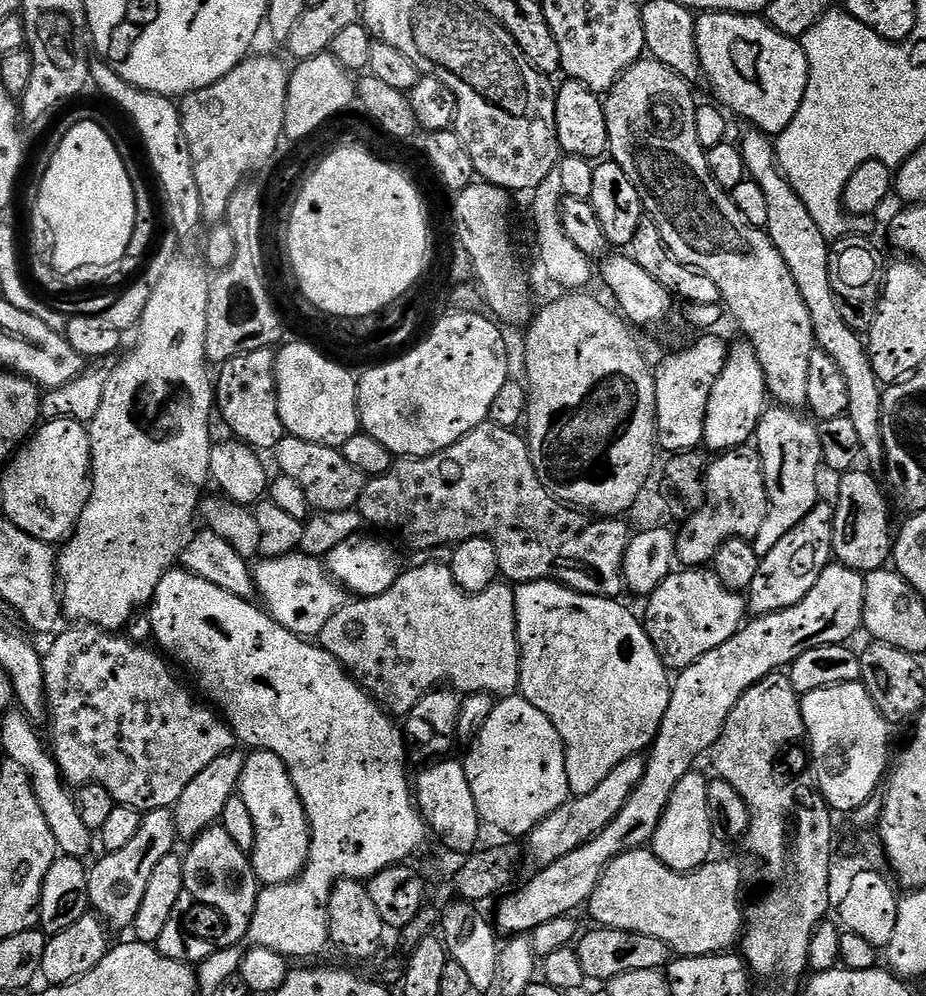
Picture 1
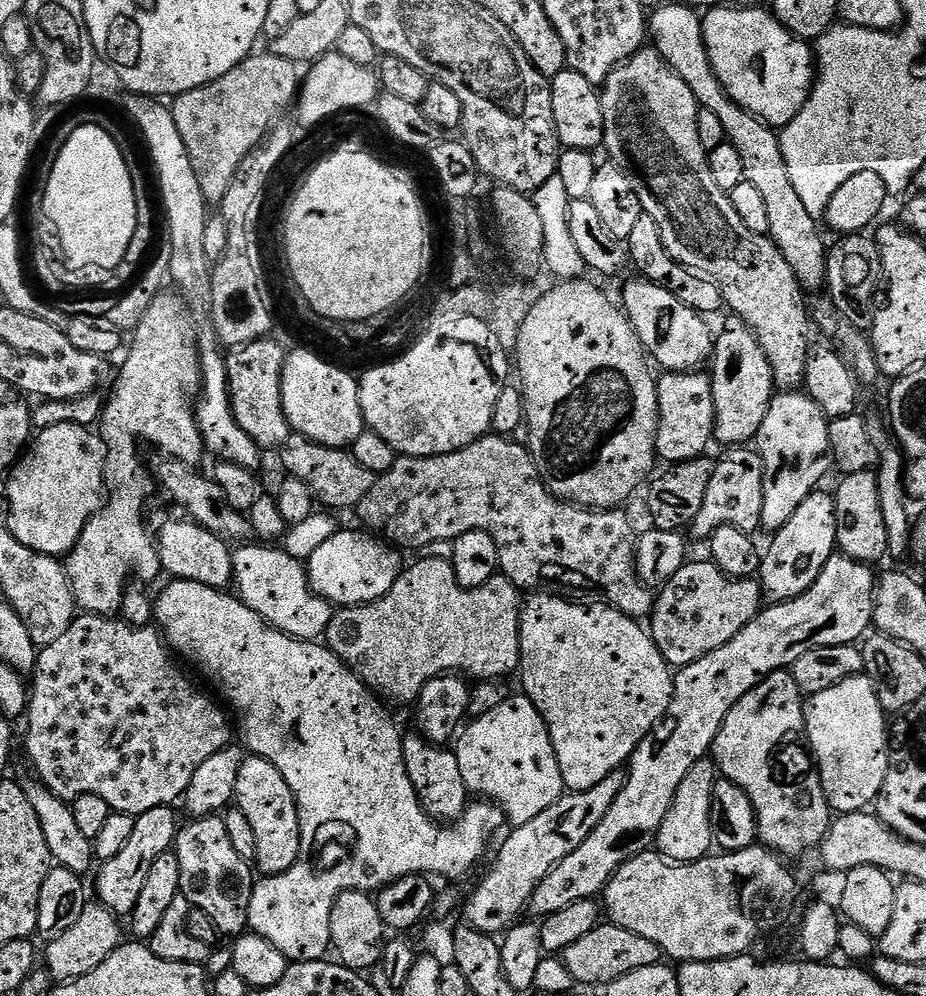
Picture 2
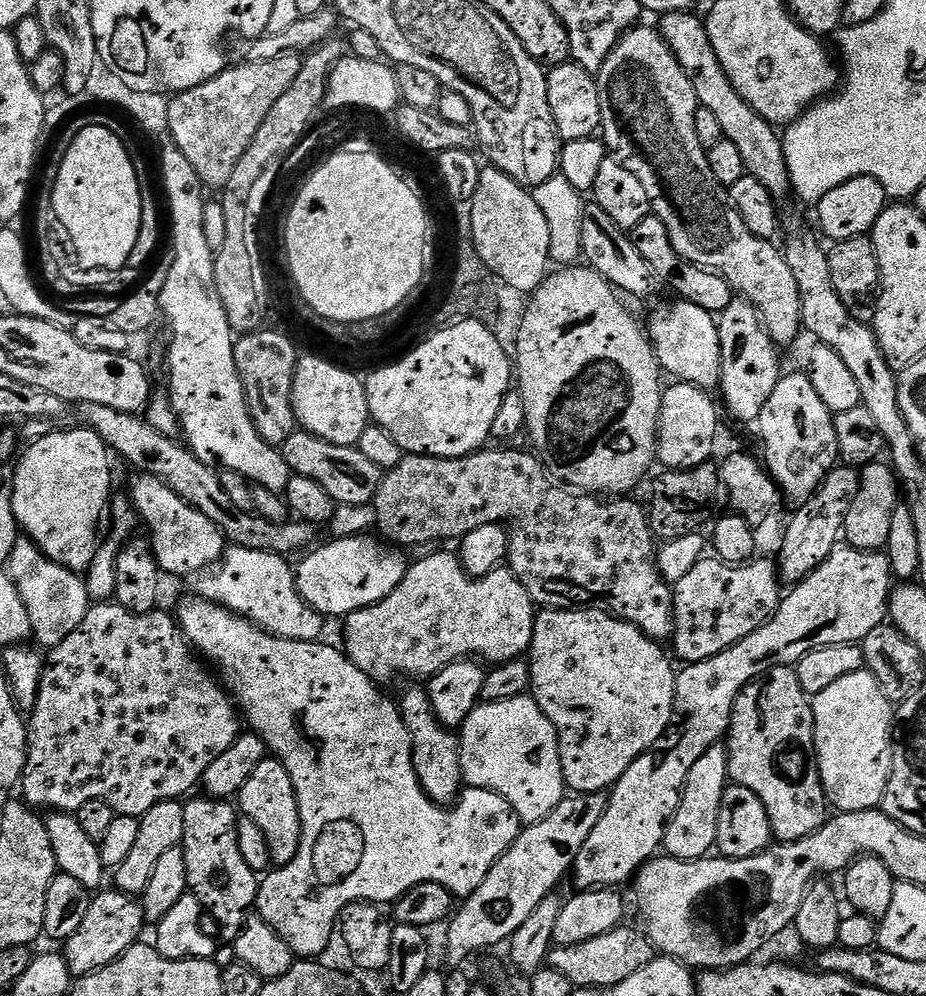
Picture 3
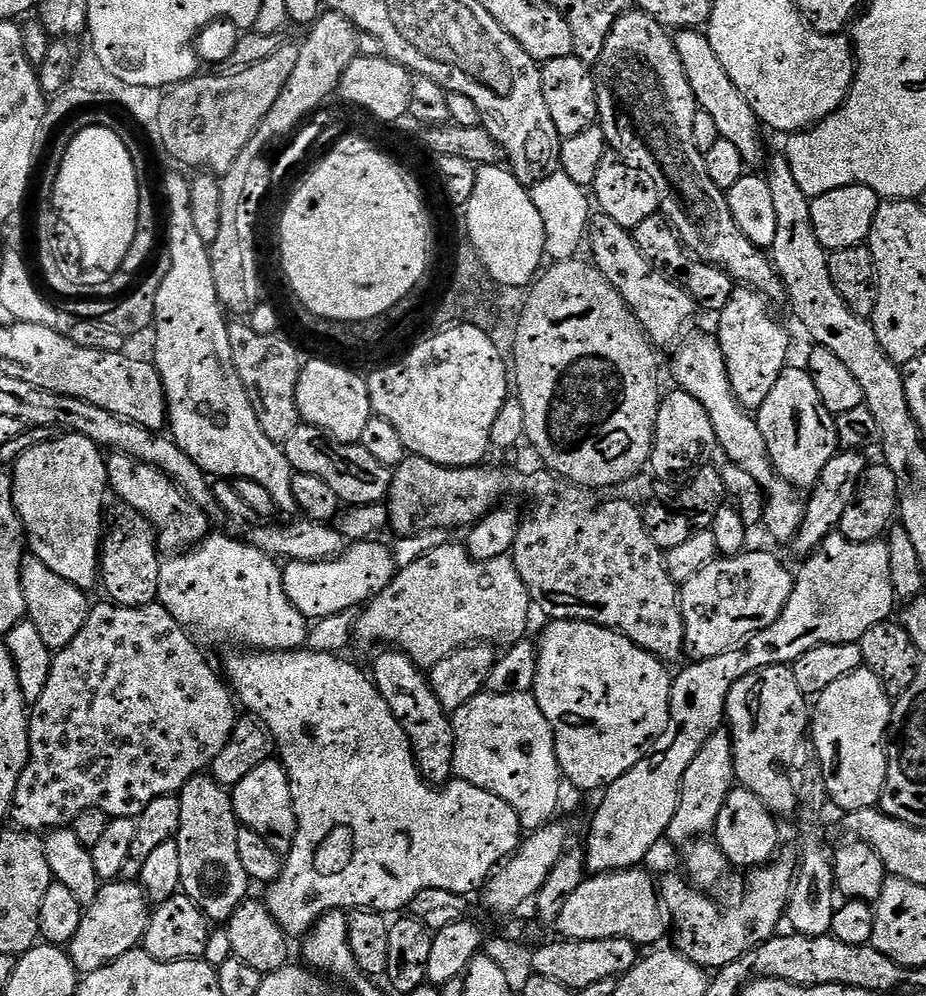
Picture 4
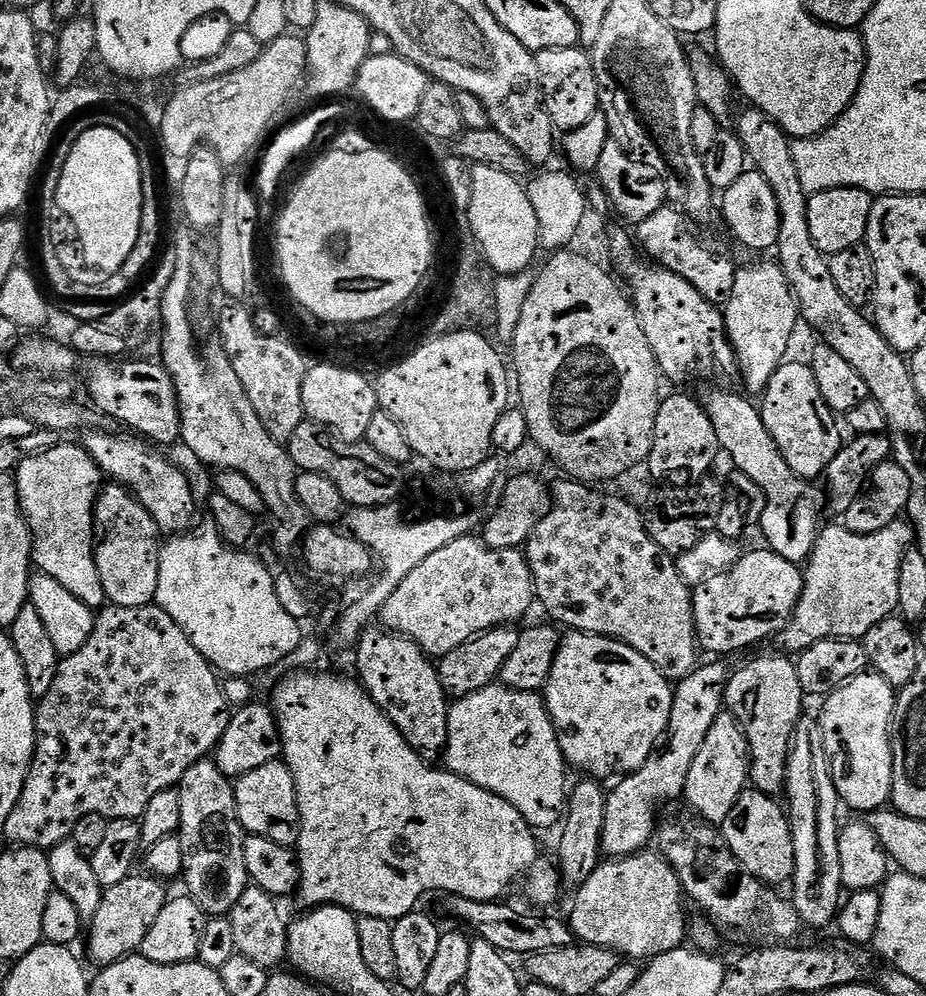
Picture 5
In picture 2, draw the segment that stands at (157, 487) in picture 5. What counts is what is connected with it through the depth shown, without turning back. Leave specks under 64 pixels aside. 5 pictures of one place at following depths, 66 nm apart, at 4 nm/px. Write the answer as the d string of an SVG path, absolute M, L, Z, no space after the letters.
M191 518L184 520L168 520L158 532L158 547L160 549L160 567L165 573L169 572L169 577L177 580L189 580L190 582L202 582L211 588L221 590L227 589L233 583L234 573L232 570L233 549L229 541L223 540L221 536L215 536L210 530L206 530L202 525L197 524Z

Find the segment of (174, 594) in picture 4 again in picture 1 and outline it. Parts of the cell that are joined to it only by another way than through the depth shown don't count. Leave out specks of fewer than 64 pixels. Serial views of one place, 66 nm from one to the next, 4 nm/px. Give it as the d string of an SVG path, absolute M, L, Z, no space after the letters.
M302 551L288 552L285 556L270 556L259 561L260 565L255 565L254 575L256 578L256 591L263 607L268 615L274 617L282 627L290 630L296 636L305 638L319 637L320 631L342 610L346 603L345 589L341 588L332 575L328 573L325 561L315 556L308 556Z

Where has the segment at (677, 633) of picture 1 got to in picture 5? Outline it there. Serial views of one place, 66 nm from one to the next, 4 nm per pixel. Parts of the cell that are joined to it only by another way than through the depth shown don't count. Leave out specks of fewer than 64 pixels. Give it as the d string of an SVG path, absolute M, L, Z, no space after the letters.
M745 551L733 568L695 585L692 609L699 647L708 652L740 652L751 644L779 637L792 621L804 589L804 573L777 552Z

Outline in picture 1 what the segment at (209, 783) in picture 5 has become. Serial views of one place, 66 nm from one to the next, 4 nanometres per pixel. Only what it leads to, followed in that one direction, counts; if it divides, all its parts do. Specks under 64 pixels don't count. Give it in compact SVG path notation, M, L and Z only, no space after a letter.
M219 826L208 828L203 834L187 845L184 858L184 891L189 892L193 901L204 908L213 908L224 919L228 927L229 941L240 942L247 937L250 922L254 918L254 906L258 906L258 894L262 887L252 869L249 853L238 850Z

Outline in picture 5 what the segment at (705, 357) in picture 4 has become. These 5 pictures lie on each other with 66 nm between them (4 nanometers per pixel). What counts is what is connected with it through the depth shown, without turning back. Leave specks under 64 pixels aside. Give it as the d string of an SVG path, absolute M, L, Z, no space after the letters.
M716 388L713 392L708 392L702 396L702 403L710 422L714 426L714 434L718 434L720 451L726 457L732 459L732 464L749 480L750 483L756 484L758 491L764 495L764 509L760 512L760 528L764 531L764 540L771 551L777 552L786 562L800 566L812 557L812 551L816 545L816 540L820 536L822 521L820 515L825 515L826 500L816 489L815 483L804 480L794 470L790 470L790 465L786 463L786 458L782 458L782 450L770 438L770 430L766 430L766 422L762 418L759 407L747 400L747 395L739 396L736 392L723 392L722 389Z

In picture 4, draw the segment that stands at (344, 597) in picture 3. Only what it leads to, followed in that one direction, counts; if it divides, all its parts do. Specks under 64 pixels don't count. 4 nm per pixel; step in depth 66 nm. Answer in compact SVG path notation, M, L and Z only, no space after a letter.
M379 539L358 540L349 543L342 555L335 560L319 560L313 564L302 564L298 560L288 560L283 565L284 589L286 596L309 622L324 620L328 616L342 613L351 608L360 608L368 603L372 597L377 596L396 577L398 565L395 551L384 544L379 544Z

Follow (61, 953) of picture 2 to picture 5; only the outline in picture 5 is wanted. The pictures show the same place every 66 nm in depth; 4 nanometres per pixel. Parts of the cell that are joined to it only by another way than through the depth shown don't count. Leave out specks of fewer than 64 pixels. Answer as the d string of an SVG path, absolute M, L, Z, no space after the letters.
M133 874L118 882L118 886L104 889L102 902L98 902L98 914L94 914L86 928L88 956L96 966L113 964L139 953L150 926L154 926L158 914L162 914L164 905L170 899L170 892L164 888L167 888L165 881L155 876Z

